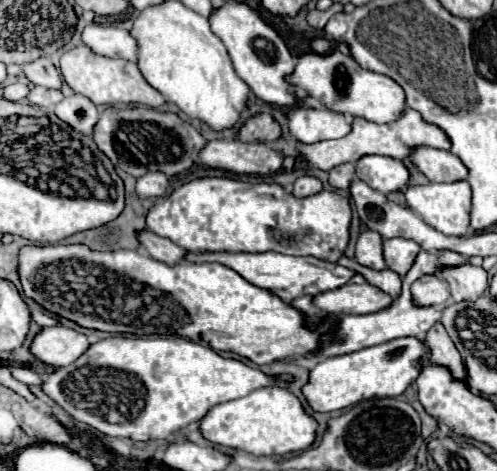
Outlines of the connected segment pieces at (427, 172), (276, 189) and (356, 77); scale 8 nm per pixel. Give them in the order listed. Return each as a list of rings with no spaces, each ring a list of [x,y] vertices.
[[[416,146],[412,148],[408,158],[430,182],[454,182],[464,180],[468,176],[466,166],[462,166],[460,158],[448,150]]]
[[[194,178],[170,196],[156,200],[148,210],[146,226],[158,236],[164,236],[188,252],[280,252],[290,256],[314,256],[326,262],[338,262],[350,244],[352,208],[350,200],[338,192],[322,190],[318,194],[296,198],[280,184],[250,184],[232,178]]]
[[[332,50],[328,54],[302,54],[294,72],[286,76],[286,82],[294,88],[302,88],[310,98],[320,100],[328,110],[352,114],[376,124],[396,120],[402,108],[406,106],[404,90],[400,84],[396,84],[392,78],[384,74],[360,68],[352,56],[346,56],[340,50]]]

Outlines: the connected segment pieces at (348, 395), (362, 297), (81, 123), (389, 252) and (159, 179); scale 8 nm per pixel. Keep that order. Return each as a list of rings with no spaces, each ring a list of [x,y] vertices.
[[[396,338],[352,354],[326,358],[310,370],[310,378],[302,386],[302,394],[314,412],[334,412],[368,398],[398,396],[420,374],[420,358],[424,354],[426,346],[418,338]]]
[[[344,284],[312,296],[316,308],[328,314],[372,314],[392,304],[392,298],[372,284]]]
[[[80,94],[66,96],[62,102],[58,102],[54,108],[54,114],[62,122],[70,124],[74,130],[88,134],[88,136],[92,134],[92,128],[98,120],[96,106],[86,96],[80,96]]]
[[[390,238],[384,242],[386,266],[402,278],[406,276],[406,272],[414,264],[414,258],[418,252],[420,252],[420,246],[408,238]]]
[[[146,172],[136,182],[136,192],[142,198],[154,198],[162,196],[168,188],[168,176],[164,172]]]

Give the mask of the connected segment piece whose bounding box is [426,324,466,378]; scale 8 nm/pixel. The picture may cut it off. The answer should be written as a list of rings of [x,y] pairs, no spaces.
[[[434,324],[428,330],[426,346],[428,346],[430,362],[448,366],[452,376],[456,376],[456,378],[466,378],[466,370],[464,370],[462,358],[460,358],[458,350],[454,348],[454,342],[450,340],[446,328],[442,328],[442,324]]]

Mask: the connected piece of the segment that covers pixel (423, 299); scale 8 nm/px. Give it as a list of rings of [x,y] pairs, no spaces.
[[[422,276],[422,280],[412,284],[412,296],[422,306],[444,306],[450,292],[440,276]]]

